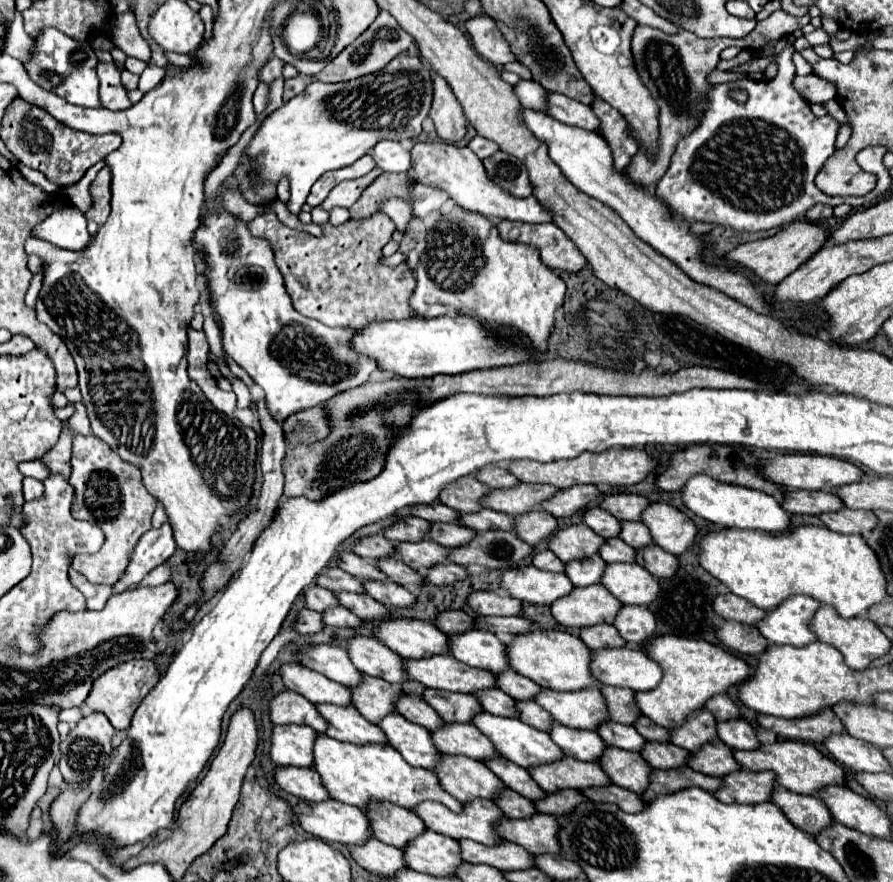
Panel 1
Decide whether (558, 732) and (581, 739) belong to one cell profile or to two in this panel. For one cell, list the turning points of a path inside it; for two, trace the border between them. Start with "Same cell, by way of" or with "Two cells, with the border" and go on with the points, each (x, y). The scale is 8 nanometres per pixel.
Same cell, by way of (570, 733)

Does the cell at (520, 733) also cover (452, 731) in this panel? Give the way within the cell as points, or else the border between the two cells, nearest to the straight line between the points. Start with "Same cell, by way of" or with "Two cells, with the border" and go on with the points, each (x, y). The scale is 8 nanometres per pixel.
Two cells, with the border (471, 723), (479, 729), (479, 732), (482, 732), (491, 740), (495, 750), (501, 753), (501, 757)

